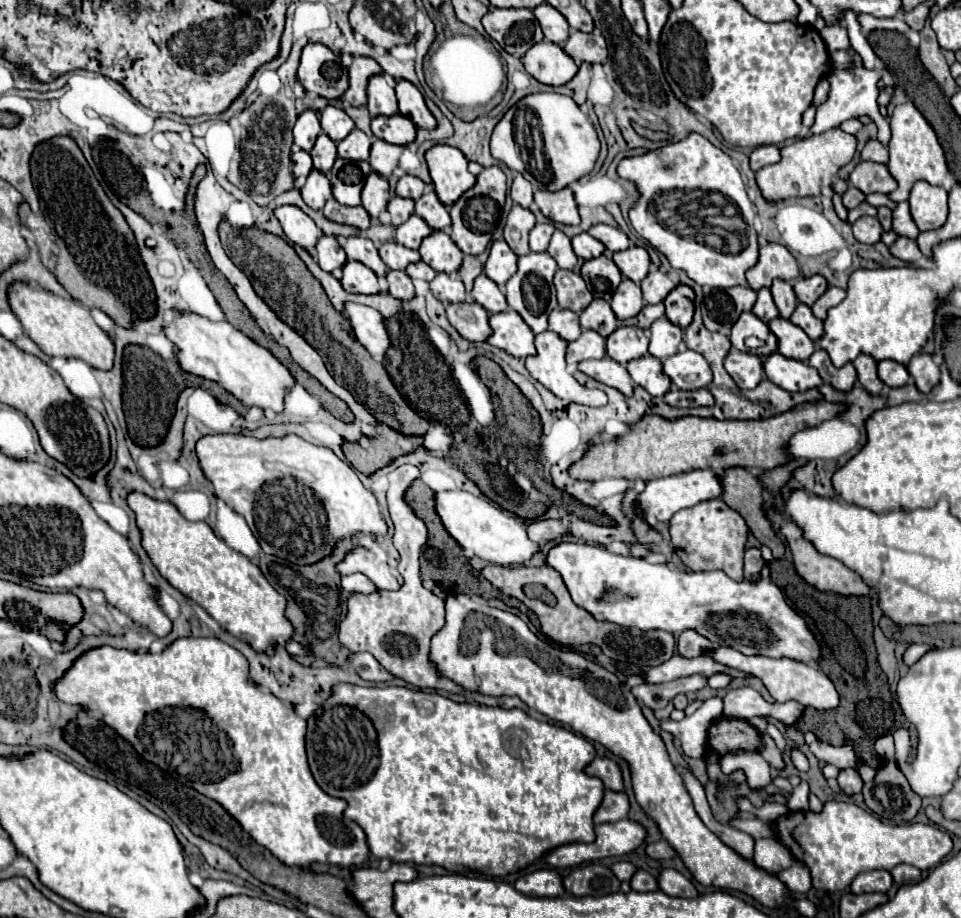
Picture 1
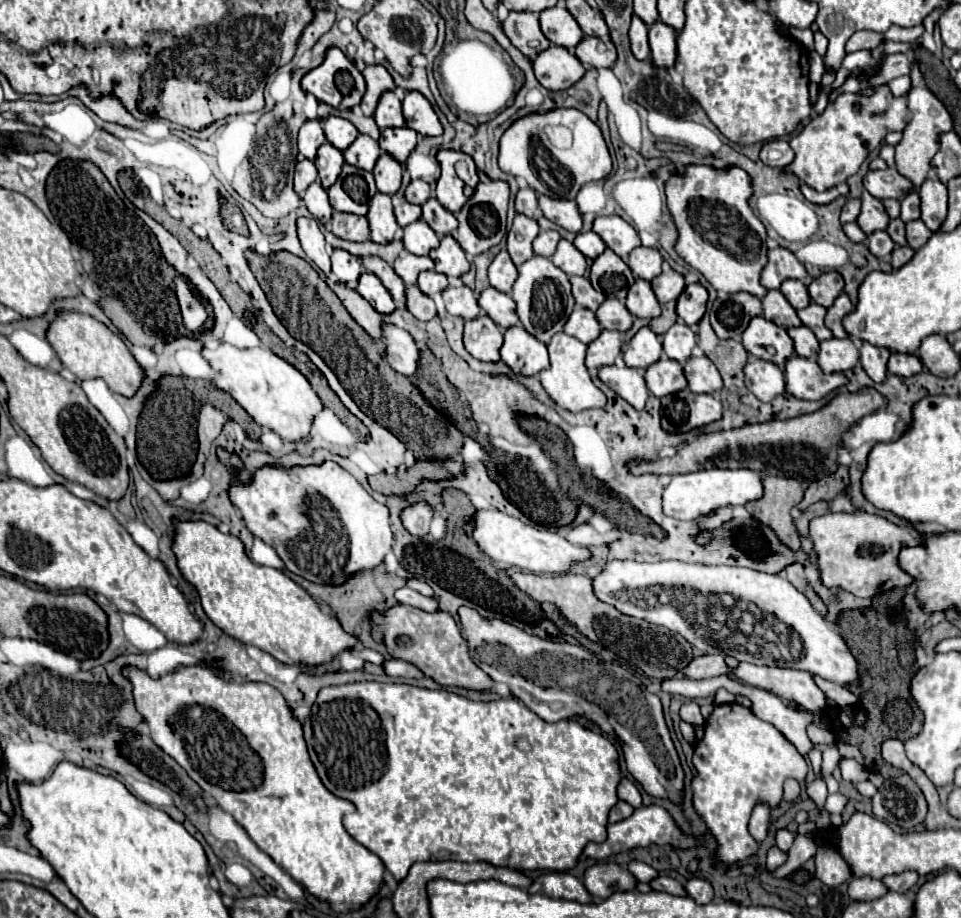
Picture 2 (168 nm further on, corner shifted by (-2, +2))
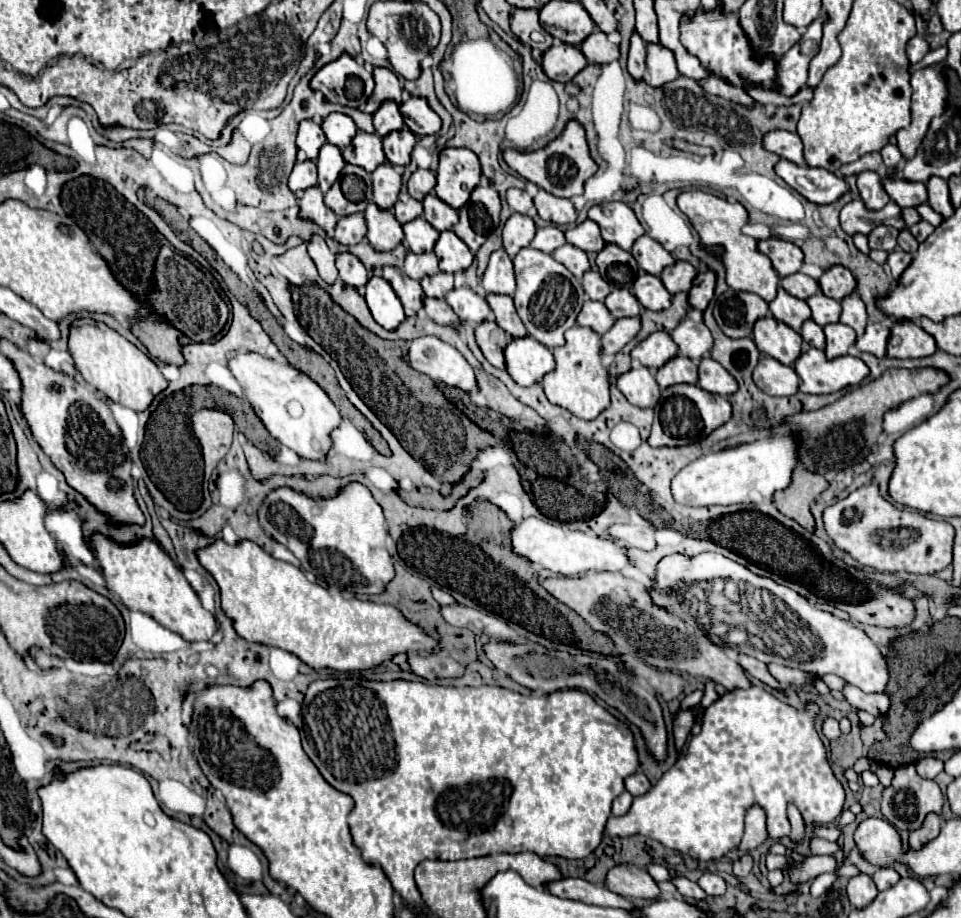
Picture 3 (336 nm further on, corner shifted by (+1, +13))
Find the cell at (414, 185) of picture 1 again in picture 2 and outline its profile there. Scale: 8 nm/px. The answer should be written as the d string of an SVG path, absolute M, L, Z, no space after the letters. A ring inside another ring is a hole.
M412 179L412 181L408 183L404 195L406 195L406 199L408 199L410 203L422 205L422 203L430 197L430 185L424 183L424 181L420 181L420 179Z

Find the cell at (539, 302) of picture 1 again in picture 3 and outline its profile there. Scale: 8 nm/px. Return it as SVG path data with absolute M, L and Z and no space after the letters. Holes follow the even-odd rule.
M523 248L515 258L515 278L517 278L517 292L513 296L515 308L519 318L523 320L531 338L547 346L549 350L565 344L565 330L575 326L577 314L581 312L587 294L583 292L581 282L551 254L543 254L535 248Z

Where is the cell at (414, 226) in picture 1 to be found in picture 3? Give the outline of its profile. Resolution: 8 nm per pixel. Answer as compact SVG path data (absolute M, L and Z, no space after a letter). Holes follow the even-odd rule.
M415 218L407 224L403 224L403 232L405 232L405 242L407 248L413 254L423 254L423 252L433 252L433 246L439 238L437 230L431 230L431 226L427 226L425 218Z

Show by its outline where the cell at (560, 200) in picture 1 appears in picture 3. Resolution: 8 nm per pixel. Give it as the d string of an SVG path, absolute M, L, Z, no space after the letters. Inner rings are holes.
M539 190L539 194L535 196L535 208L545 222L553 224L573 224L577 218L571 200L557 198L545 190Z

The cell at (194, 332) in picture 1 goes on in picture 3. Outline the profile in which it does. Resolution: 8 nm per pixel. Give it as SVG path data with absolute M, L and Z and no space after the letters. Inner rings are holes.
M237 352L229 362L233 376L241 382L253 410L269 434L307 460L321 460L331 450L331 432L339 428L341 414L329 396L309 376L287 362L275 362L259 354Z

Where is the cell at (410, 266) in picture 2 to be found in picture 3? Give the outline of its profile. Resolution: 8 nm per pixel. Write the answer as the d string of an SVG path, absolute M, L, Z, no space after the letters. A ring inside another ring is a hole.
M431 252L431 254L407 254L405 258L405 266L403 266L403 272L413 278L413 280L423 280L425 276L435 276L439 272L439 260L437 256Z

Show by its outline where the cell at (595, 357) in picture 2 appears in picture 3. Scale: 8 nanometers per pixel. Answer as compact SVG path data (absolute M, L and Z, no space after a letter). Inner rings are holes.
M619 318L615 326L601 336L602 364L610 369L618 353L628 342L631 342L641 330L641 318Z

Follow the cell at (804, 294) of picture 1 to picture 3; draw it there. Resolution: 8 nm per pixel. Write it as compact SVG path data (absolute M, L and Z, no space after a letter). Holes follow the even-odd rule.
M833 266L833 268L825 270L825 274L819 278L819 286L825 296L835 298L835 300L843 300L855 292L857 280L847 268Z

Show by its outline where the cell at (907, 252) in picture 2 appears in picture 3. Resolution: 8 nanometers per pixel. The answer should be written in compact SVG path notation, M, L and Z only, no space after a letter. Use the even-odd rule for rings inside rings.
M895 250L895 252L889 254L887 266L891 270L893 280L899 280L899 276L905 272L905 268L911 264L911 260L913 260L913 256L907 254L907 252L903 252L903 250Z

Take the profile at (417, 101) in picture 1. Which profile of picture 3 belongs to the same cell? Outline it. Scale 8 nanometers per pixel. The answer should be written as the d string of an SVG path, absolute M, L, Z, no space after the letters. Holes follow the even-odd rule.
M411 96L407 102L401 104L401 114L405 120L405 126L415 134L415 136L431 136L437 134L441 128L441 118L429 108L423 98Z

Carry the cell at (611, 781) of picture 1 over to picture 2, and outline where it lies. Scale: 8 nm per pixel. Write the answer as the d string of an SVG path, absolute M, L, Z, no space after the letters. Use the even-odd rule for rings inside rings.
M620 779L618 783L618 797L626 803L630 803L632 807L640 807L642 805L642 797L640 797L640 791L636 789L636 785L628 779Z

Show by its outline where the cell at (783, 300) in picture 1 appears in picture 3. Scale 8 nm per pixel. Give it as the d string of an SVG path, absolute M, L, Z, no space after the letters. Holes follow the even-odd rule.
M801 272L797 274L791 274L791 276L785 276L781 280L781 286L795 298L801 298L801 300L807 300L811 298L813 294L819 292L819 282L813 280L811 276L805 276Z

